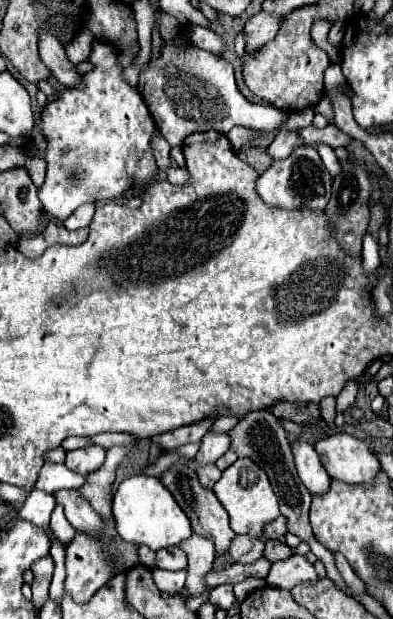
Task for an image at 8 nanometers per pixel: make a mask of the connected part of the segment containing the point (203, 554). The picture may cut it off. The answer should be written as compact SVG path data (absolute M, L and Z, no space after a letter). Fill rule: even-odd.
M191 536L181 544L181 548L187 552L189 566L187 566L187 582L185 590L189 596L199 596L205 592L205 574L211 570L215 552L213 552L213 542L209 538L201 536Z

